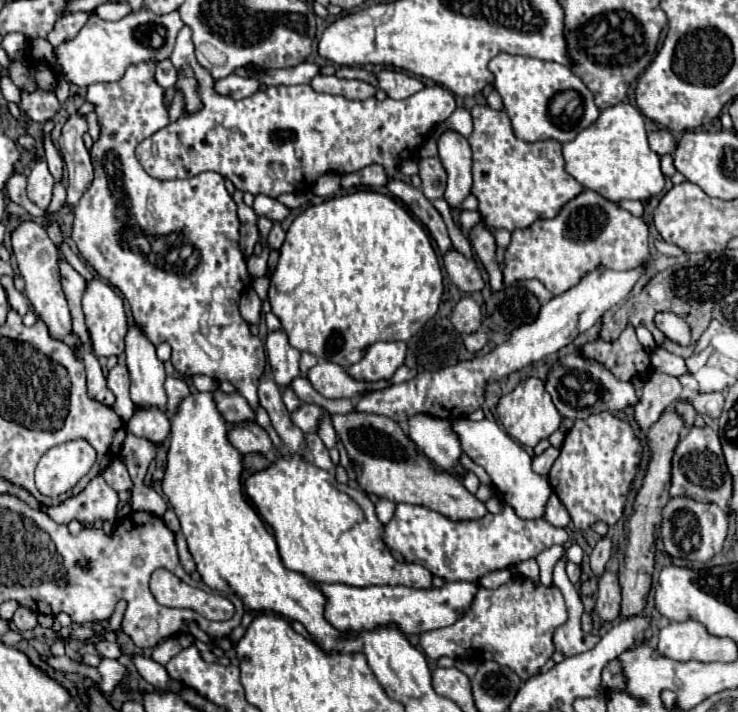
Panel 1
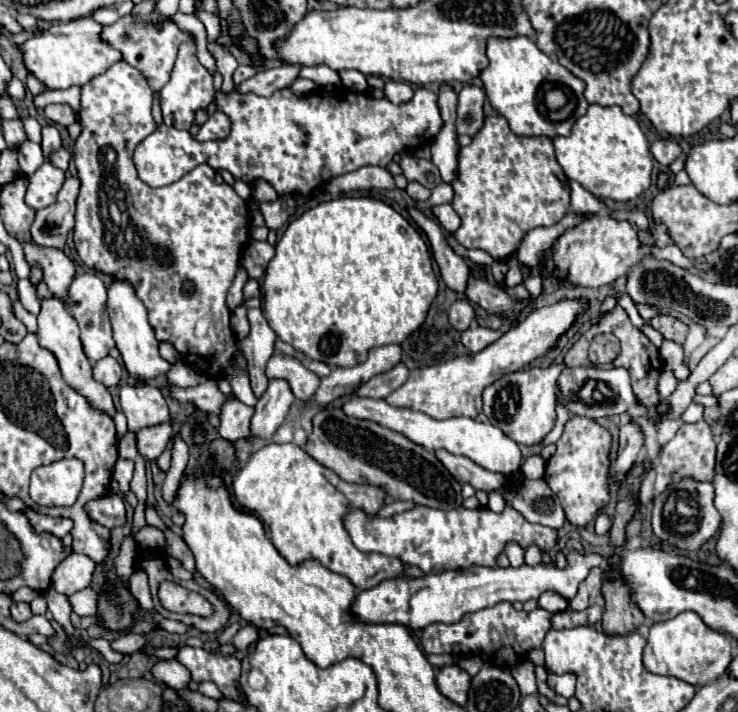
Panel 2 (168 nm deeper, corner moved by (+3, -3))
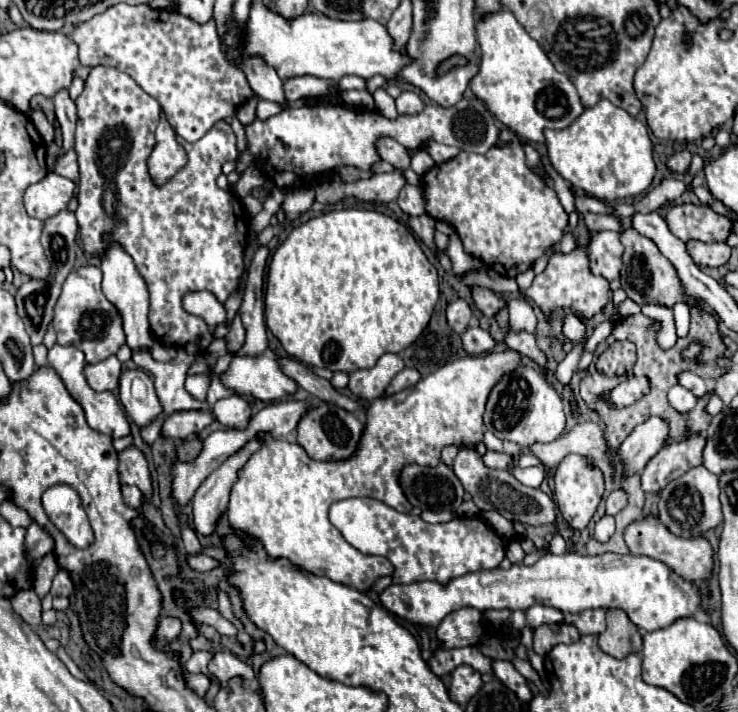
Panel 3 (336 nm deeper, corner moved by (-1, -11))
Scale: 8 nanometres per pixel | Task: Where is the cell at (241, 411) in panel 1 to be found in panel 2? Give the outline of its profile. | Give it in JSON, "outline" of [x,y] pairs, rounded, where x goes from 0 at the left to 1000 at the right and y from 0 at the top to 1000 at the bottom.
{"outline":[[[275,537],[264,545],[240,545],[232,542],[232,556],[248,565],[264,567],[270,576],[283,581],[299,581],[299,570],[308,565],[308,556],[297,548],[294,537]]]}

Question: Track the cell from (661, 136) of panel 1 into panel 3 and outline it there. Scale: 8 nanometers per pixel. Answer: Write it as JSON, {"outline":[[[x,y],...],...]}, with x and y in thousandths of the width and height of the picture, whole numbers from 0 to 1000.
{"outline":[[[934,211],[915,213],[915,216],[904,225],[904,233],[907,233],[912,242],[923,242],[923,244],[934,239],[934,230],[936,230],[936,213],[934,213]]]}

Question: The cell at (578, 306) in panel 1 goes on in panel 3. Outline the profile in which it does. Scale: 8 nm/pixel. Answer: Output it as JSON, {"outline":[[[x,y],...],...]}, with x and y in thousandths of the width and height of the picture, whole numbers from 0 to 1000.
{"outline":[[[684,492],[676,497],[665,494],[660,500],[630,500],[598,514],[592,522],[581,525],[557,545],[511,559],[497,570],[497,593],[489,610],[489,621],[470,646],[430,649],[421,646],[405,624],[394,624],[389,618],[359,618],[354,629],[321,663],[321,677],[313,685],[313,702],[308,713],[308,730],[313,742],[340,758],[354,761],[364,784],[386,784],[411,803],[440,809],[451,817],[497,831],[511,812],[527,809],[527,787],[519,781],[492,778],[476,764],[470,764],[462,747],[446,733],[443,713],[454,702],[476,697],[503,697],[519,702],[535,716],[554,719],[560,711],[554,708],[541,680],[543,660],[560,649],[568,654],[587,657],[598,649],[598,632],[603,626],[644,626],[646,621],[652,621],[660,556],[665,545],[676,537],[676,528],[692,522],[692,517],[701,514],[703,497],[695,492]]]}

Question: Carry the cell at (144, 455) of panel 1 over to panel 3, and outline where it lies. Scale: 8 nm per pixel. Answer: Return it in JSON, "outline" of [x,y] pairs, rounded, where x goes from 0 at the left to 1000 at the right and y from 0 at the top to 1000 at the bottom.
{"outline":[[[248,576],[248,579],[237,579],[232,584],[226,584],[218,610],[229,612],[229,615],[256,615],[264,607],[272,607],[275,601],[280,601],[286,593],[291,590],[289,579],[278,579],[278,576]]]}

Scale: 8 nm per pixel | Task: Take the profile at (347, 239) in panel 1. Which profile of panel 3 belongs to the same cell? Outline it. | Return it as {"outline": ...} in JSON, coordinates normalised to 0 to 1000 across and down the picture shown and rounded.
{"outline":[[[473,292],[473,295],[451,295],[435,303],[427,303],[421,309],[416,309],[413,315],[405,315],[394,323],[394,329],[389,331],[386,340],[381,340],[367,362],[364,371],[364,385],[362,385],[362,404],[359,404],[359,452],[362,461],[367,463],[370,472],[378,478],[386,494],[394,503],[402,503],[405,508],[416,511],[416,514],[430,514],[430,517],[446,517],[449,522],[481,522],[489,517],[503,517],[519,497],[524,494],[546,494],[551,486],[557,486],[568,469],[576,463],[576,458],[581,455],[587,430],[595,421],[595,402],[592,402],[592,379],[589,374],[579,365],[579,360],[573,357],[570,346],[562,340],[557,323],[546,315],[541,315],[538,309],[516,301],[516,298],[505,298],[505,295],[484,295],[484,292]]]}

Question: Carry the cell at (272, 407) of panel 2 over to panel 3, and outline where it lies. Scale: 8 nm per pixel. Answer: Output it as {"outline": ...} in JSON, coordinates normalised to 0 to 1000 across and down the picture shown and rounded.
{"outline":[[[340,618],[340,624],[332,624],[318,640],[310,640],[264,691],[262,699],[262,736],[264,747],[275,753],[286,753],[294,742],[294,730],[305,728],[308,705],[310,705],[310,688],[318,677],[318,663],[329,657],[329,652],[337,646],[340,635],[351,632],[354,618]]]}

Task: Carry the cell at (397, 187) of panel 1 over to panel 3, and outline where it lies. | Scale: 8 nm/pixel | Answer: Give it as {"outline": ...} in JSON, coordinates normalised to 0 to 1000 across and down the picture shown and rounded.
{"outline":[[[641,402],[641,421],[644,421],[644,430],[657,444],[673,444],[687,427],[682,416],[673,416],[671,410],[665,410],[660,404],[649,404],[649,402]]]}

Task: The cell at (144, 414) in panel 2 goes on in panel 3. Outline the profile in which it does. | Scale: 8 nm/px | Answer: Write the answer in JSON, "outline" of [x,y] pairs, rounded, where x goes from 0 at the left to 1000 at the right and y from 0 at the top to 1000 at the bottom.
{"outline":[[[172,517],[164,522],[161,562],[186,598],[202,596],[221,579],[205,528],[191,517]]]}

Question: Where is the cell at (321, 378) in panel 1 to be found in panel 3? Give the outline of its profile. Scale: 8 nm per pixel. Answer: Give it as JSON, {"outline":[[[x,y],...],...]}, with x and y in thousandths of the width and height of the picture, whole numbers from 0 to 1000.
{"outline":[[[367,492],[351,500],[316,500],[308,522],[297,525],[297,534],[316,551],[354,565],[381,562],[402,548],[400,539],[373,517]]]}

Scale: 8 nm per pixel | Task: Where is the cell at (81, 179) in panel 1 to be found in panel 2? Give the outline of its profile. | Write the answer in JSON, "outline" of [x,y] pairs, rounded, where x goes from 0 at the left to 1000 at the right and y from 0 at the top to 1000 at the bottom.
{"outline":[[[91,247],[85,264],[80,267],[77,284],[72,289],[50,295],[42,317],[42,334],[47,343],[80,351],[88,346],[91,329],[102,315],[102,281],[107,261],[107,247]]]}

